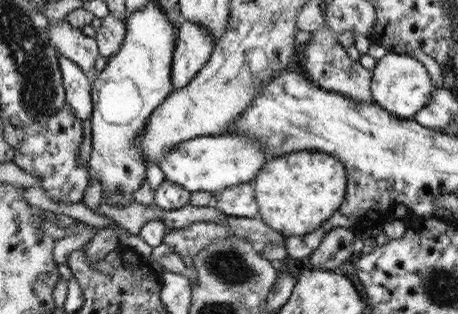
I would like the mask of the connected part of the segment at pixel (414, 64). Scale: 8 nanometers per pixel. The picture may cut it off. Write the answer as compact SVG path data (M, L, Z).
M385 53L376 61L371 70L370 92L372 101L380 105L386 112L402 119L413 116L430 100L436 86L430 80L427 70L410 55Z

